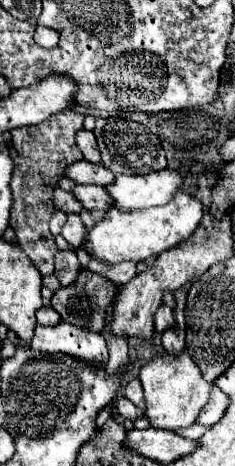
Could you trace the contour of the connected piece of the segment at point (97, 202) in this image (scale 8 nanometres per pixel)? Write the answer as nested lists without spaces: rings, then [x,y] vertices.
[[[77,186],[75,196],[83,202],[83,208],[89,210],[109,210],[113,206],[113,198],[105,186]]]

